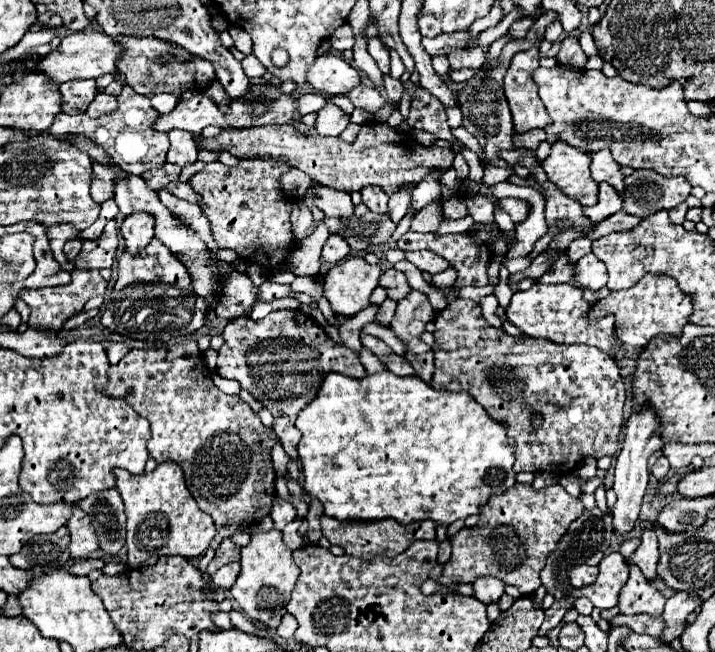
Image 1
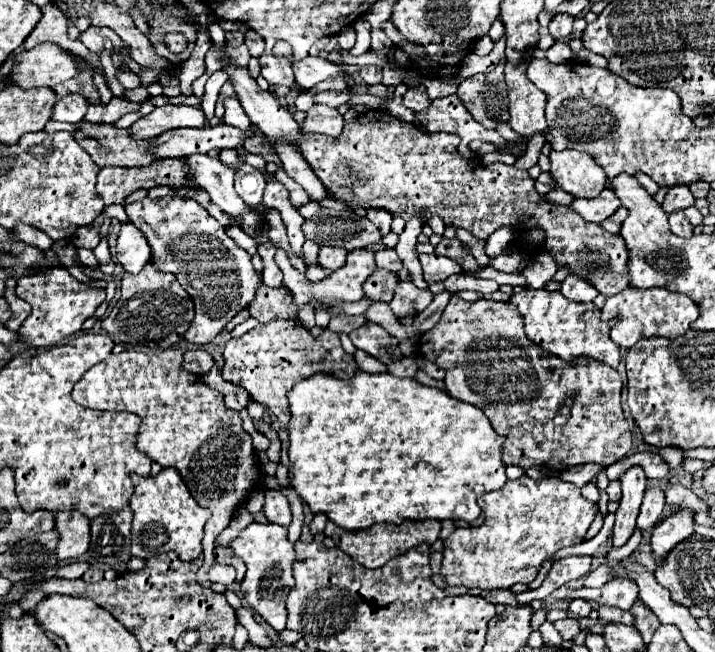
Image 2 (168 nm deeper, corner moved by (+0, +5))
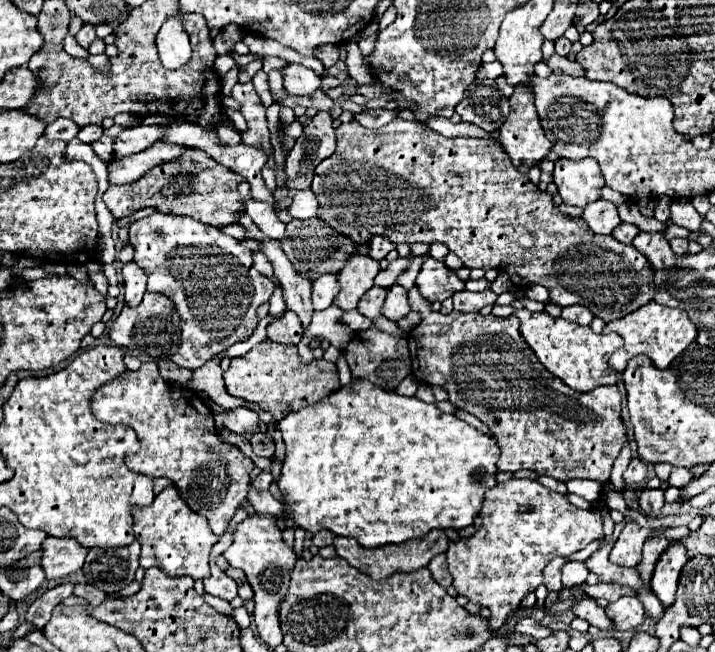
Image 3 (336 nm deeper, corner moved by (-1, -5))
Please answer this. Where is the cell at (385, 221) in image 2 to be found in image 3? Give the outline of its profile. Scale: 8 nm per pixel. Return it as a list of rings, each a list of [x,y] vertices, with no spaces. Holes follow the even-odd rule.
[[[372,236],[370,242],[370,256],[374,260],[382,260],[390,250],[394,250],[396,246],[392,246],[392,242],[388,242],[388,238],[380,238],[380,236]]]

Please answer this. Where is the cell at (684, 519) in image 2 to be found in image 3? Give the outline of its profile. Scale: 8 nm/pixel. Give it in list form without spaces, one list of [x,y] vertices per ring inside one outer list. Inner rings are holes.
[[[678,540],[672,542],[672,546],[668,550],[664,550],[664,554],[660,554],[654,574],[652,574],[652,580],[650,580],[650,586],[664,606],[670,606],[674,602],[678,576],[686,562],[688,562],[688,554],[680,546]]]

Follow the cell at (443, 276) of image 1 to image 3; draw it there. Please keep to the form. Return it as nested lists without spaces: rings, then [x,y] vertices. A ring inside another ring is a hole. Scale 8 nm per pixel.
[[[462,290],[452,296],[454,310],[460,310],[460,312],[478,312],[484,306],[494,306],[496,298],[498,298],[498,294],[494,294],[492,290],[484,290],[484,292]]]

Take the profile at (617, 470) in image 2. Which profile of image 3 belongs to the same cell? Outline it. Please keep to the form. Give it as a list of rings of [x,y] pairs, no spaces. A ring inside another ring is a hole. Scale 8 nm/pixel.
[[[632,458],[628,468],[624,470],[624,482],[628,486],[634,486],[634,484],[640,484],[642,480],[646,480],[646,476],[648,476],[646,462],[642,462],[640,458]]]

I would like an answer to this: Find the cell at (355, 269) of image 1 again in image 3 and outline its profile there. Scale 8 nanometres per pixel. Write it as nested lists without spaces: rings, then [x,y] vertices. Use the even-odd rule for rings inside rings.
[[[354,254],[348,264],[340,270],[340,294],[336,296],[336,306],[340,306],[344,312],[354,310],[366,290],[374,286],[374,276],[380,272],[380,264],[362,254]]]

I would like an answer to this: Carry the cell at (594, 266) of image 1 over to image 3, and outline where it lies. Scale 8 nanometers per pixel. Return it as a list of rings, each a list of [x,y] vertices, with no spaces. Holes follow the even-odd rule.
[[[566,306],[562,310],[562,318],[570,322],[578,322],[578,324],[590,324],[594,314],[590,312],[588,306]]]

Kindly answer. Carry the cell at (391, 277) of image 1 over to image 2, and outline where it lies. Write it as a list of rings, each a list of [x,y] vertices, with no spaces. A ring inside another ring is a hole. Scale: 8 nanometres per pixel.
[[[377,268],[373,276],[367,278],[367,284],[363,286],[363,290],[365,290],[365,296],[373,302],[389,302],[395,292],[397,282],[399,282],[397,274]]]

